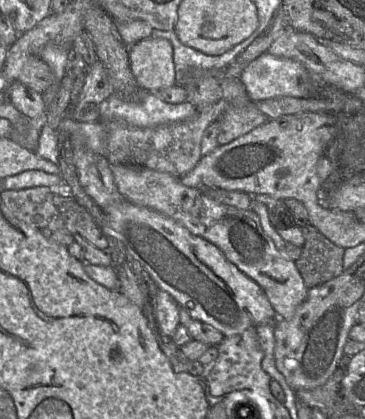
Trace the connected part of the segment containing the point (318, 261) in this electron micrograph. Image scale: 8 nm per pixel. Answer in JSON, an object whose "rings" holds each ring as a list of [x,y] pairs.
{"rings":[[[313,225],[301,227],[305,243],[295,261],[306,287],[312,288],[343,272],[344,248],[334,244]]]}

